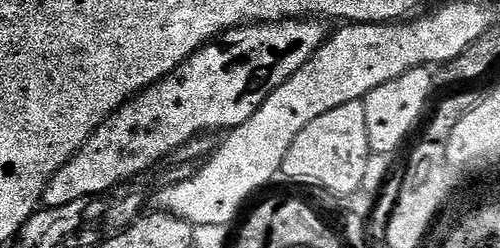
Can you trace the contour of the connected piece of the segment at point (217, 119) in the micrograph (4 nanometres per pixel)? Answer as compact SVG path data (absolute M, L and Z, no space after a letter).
M283 19L280 23L236 27L233 31L225 32L223 41L206 43L170 75L146 91L141 91L134 99L123 104L110 119L105 119L103 125L99 125L94 135L73 154L71 161L67 161L67 165L63 165L63 169L51 177L45 190L44 206L71 205L71 201L104 196L104 191L151 170L168 155L176 156L178 149L197 136L217 131L228 133L243 125L243 121L247 121L247 117L251 117L251 113L255 113L255 109L259 109L259 105L263 105L263 101L267 101L267 97L271 97L271 93L275 93L275 89L279 89L287 77L294 75L320 49L327 39L327 31L325 33L320 25L313 19Z

